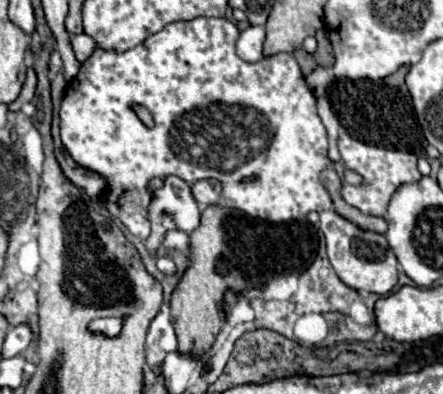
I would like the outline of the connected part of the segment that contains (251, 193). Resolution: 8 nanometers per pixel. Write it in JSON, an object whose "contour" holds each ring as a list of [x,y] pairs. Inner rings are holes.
{"contour":[[[194,18],[192,22],[174,22],[174,24],[168,24],[164,30],[148,36],[136,48],[126,50],[122,54],[96,48],[92,52],[92,56],[82,64],[78,76],[68,86],[68,92],[66,92],[66,96],[62,100],[62,106],[60,106],[60,134],[62,134],[62,144],[66,146],[66,150],[70,152],[72,160],[80,168],[86,168],[90,172],[96,172],[98,176],[102,176],[106,180],[108,190],[106,190],[106,198],[102,200],[102,206],[114,218],[118,218],[124,224],[124,228],[132,236],[136,236],[140,242],[144,242],[148,238],[148,232],[150,232],[148,208],[152,204],[152,192],[150,192],[148,184],[150,184],[152,178],[178,176],[178,178],[186,180],[188,184],[194,184],[198,180],[212,178],[210,172],[214,172],[214,178],[224,184],[224,200],[222,200],[222,206],[232,206],[232,208],[238,208],[238,210],[246,212],[248,216],[270,220],[270,222],[304,220],[308,216],[308,212],[312,212],[312,210],[314,212],[332,210],[332,200],[330,200],[328,192],[324,190],[324,186],[320,184],[320,178],[318,178],[320,172],[328,164],[328,160],[326,160],[328,136],[326,136],[324,124],[320,122],[320,116],[316,114],[316,96],[308,88],[308,84],[306,84],[306,80],[304,80],[302,72],[300,72],[298,62],[290,54],[278,54],[278,56],[272,56],[270,60],[262,60],[262,62],[250,64],[250,62],[246,62],[246,60],[242,60],[242,58],[236,56],[236,52],[234,52],[236,38],[238,38],[238,28],[236,28],[234,22],[228,22],[226,18]],[[134,104],[144,104],[144,108],[150,110],[150,114],[154,118],[154,126],[152,128],[144,126],[144,122],[134,112]],[[252,174],[256,174],[258,180],[254,184],[242,184],[242,178],[252,176]]]}

